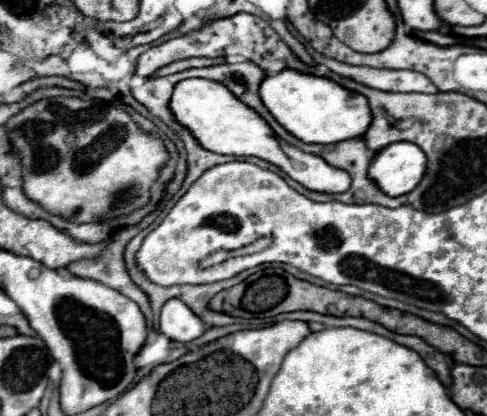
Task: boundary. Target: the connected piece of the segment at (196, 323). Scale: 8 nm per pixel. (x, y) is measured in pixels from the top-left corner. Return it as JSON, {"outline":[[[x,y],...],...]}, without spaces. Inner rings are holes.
{"outline":[[[169,299],[159,317],[159,329],[173,341],[193,341],[205,333],[205,323],[181,299]]]}

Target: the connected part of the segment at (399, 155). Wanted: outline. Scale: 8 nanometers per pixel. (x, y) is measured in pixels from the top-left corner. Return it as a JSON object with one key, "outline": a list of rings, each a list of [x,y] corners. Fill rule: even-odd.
{"outline":[[[409,141],[391,143],[379,151],[371,163],[369,177],[391,197],[411,193],[425,175],[427,157]]]}

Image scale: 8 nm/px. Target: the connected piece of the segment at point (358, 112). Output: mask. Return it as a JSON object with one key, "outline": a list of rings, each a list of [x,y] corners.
{"outline":[[[285,69],[263,79],[259,93],[267,109],[273,113],[273,117],[289,133],[293,133],[297,139],[305,143],[327,145],[361,137],[369,129],[373,119],[369,99],[365,95],[349,91],[327,77],[307,75],[293,69]]]}

